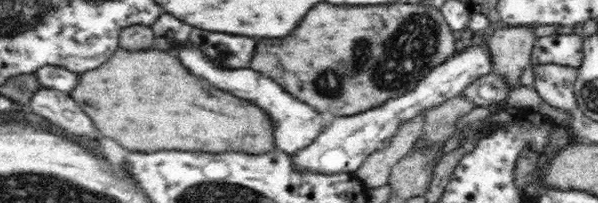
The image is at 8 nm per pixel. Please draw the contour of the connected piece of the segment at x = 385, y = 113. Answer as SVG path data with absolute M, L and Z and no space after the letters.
M485 44L464 48L449 57L441 66L437 66L429 76L425 76L425 80L421 80L419 86L415 86L415 90L410 90L399 98L386 100L379 108L371 108L363 114L337 118L333 124L331 122L326 124L325 130L319 132L309 146L289 154L293 169L327 175L345 172L355 174L372 152L386 146L385 142L400 129L400 126L403 126L403 123L432 111L450 98L461 95L469 84L489 73L491 73L491 57L487 54Z

